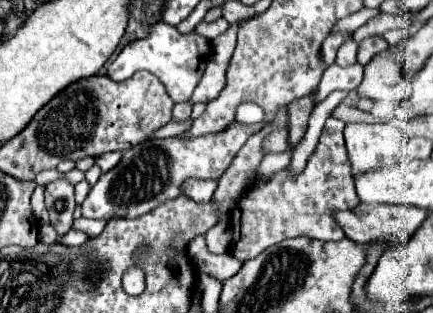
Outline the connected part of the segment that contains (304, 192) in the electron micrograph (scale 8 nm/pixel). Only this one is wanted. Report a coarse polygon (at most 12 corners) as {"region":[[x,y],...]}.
{"region":[[330,116],[302,175],[240,197],[232,257],[300,235],[346,237],[332,213],[360,199],[344,122]]}

